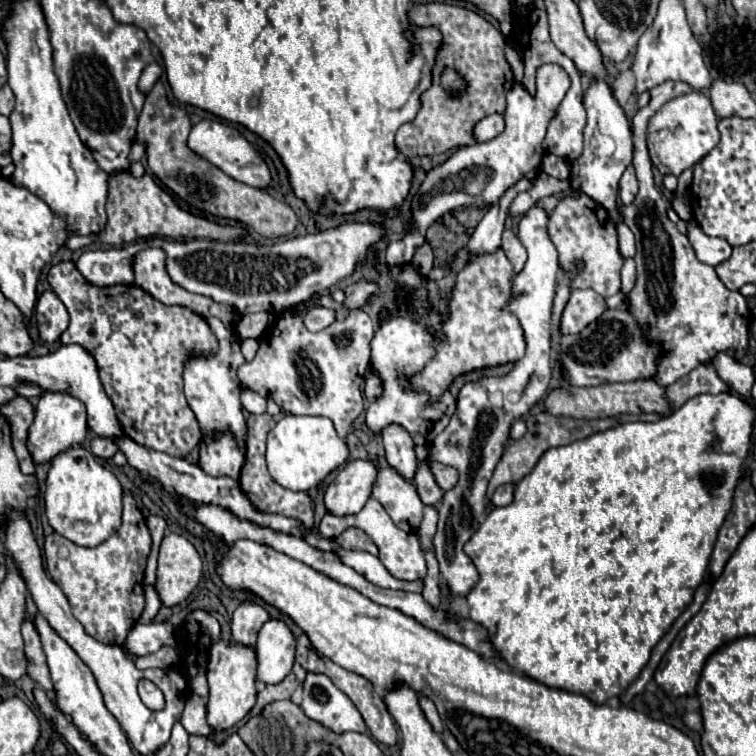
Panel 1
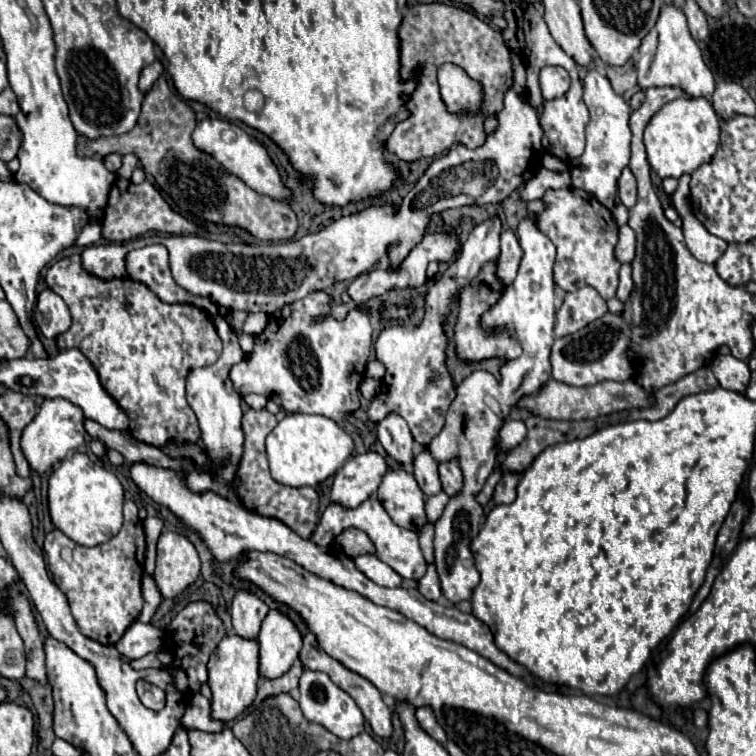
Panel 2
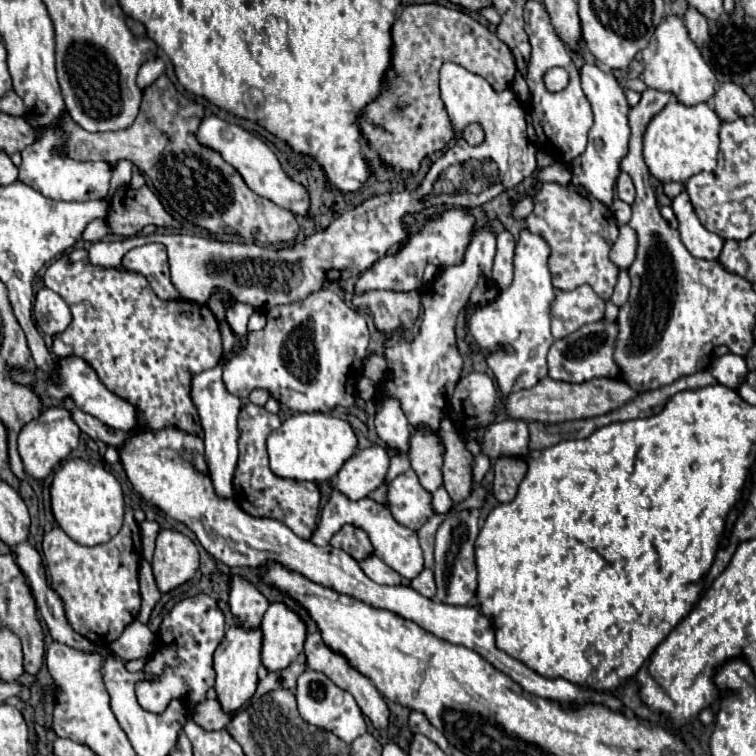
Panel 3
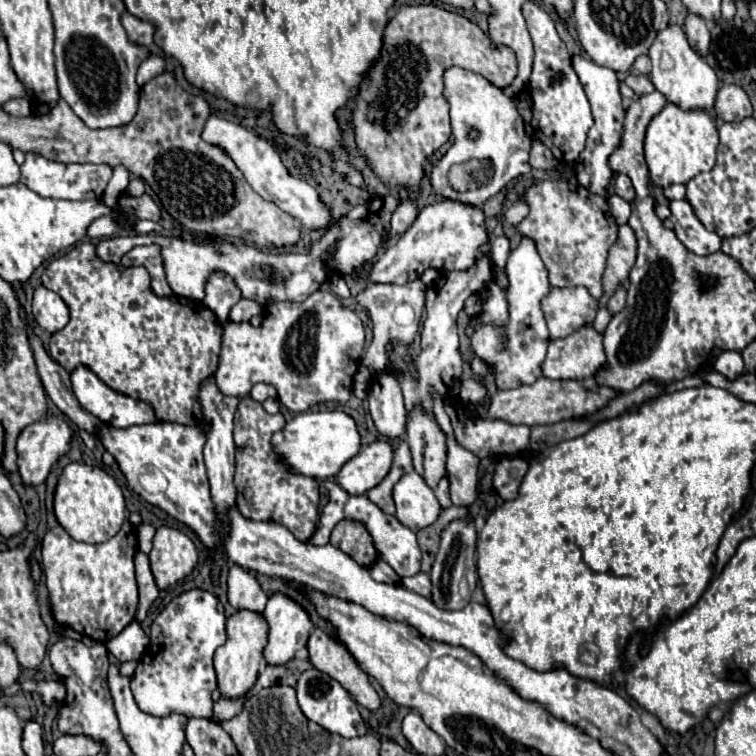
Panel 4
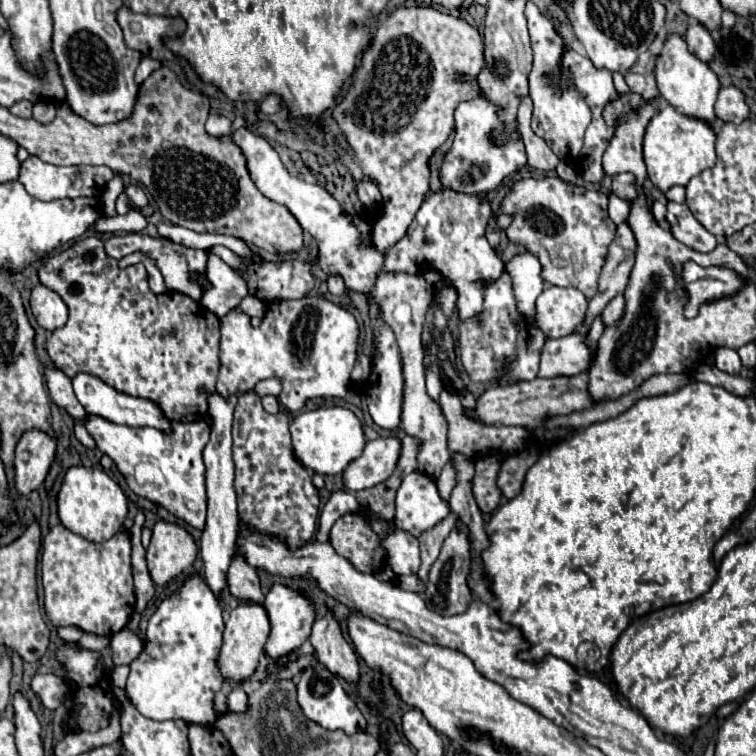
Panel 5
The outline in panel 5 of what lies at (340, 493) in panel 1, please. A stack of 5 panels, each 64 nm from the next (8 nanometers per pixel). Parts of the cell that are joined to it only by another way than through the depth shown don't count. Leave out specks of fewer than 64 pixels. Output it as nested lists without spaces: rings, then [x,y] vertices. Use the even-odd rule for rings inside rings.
[[[394,436],[370,440],[360,458],[352,460],[342,472],[342,482],[350,492],[372,488],[384,482],[396,468],[400,440]]]

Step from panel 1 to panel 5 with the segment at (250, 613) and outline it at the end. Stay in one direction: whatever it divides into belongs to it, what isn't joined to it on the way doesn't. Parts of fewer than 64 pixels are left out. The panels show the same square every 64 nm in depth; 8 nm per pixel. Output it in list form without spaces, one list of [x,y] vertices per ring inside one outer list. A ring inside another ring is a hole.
[[[240,556],[232,558],[230,570],[228,570],[228,588],[230,588],[230,594],[240,602],[250,602],[260,606],[264,604],[264,594],[260,590],[258,574]]]

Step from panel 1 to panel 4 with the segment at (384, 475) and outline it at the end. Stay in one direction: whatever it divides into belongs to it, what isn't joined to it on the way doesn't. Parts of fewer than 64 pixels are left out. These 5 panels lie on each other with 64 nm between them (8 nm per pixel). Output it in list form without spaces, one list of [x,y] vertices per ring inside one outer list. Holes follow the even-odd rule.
[[[416,472],[404,474],[396,482],[396,486],[392,488],[392,498],[396,502],[394,516],[400,524],[412,528],[412,532],[430,526],[442,510],[434,492],[424,484],[424,480]]]

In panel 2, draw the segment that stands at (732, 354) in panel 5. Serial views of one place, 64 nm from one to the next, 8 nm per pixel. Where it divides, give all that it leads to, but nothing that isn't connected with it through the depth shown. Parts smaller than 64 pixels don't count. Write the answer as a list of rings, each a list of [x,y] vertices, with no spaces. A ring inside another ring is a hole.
[[[716,356],[714,362],[710,364],[714,376],[718,378],[720,386],[726,390],[734,390],[738,394],[744,394],[748,384],[750,384],[750,368],[746,362],[736,360],[734,356]]]

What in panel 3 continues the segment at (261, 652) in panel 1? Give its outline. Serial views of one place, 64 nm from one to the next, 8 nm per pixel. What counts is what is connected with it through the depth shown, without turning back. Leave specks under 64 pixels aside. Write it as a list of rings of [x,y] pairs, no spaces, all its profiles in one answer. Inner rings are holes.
[[[270,604],[262,618],[262,664],[268,672],[288,668],[302,652],[306,626],[284,604]]]

